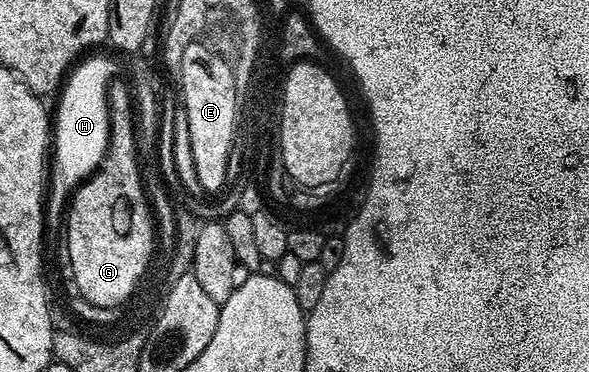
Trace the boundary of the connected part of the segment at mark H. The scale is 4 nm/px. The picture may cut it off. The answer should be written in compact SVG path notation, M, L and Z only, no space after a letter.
M89 57L79 60L69 70L60 89L62 98L58 101L58 117L56 113L52 121L52 164L48 169L48 192L44 197L44 225L47 230L63 228L64 214L67 212L70 198L74 196L75 189L98 170L110 142L108 90L115 76L114 65L106 57Z

